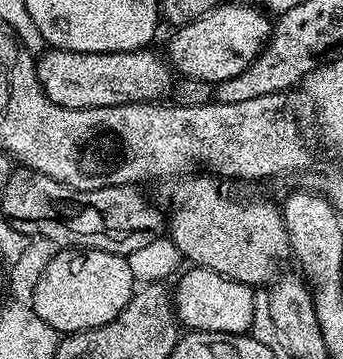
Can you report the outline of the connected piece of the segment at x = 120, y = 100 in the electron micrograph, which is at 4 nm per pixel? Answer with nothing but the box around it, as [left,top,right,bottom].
[36,49,175,109]

